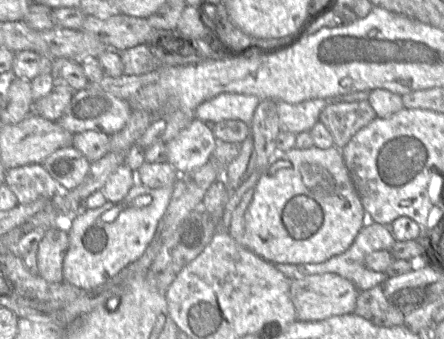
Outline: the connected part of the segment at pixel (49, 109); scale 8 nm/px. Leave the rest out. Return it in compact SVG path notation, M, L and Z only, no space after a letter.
M56 80L50 93L34 102L32 113L57 121L69 106L73 95L74 91L67 83Z

